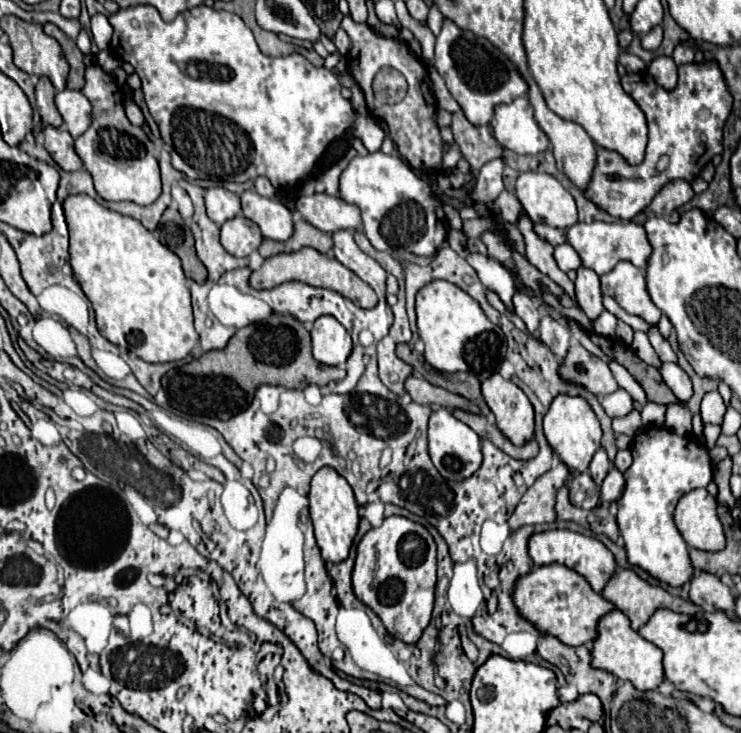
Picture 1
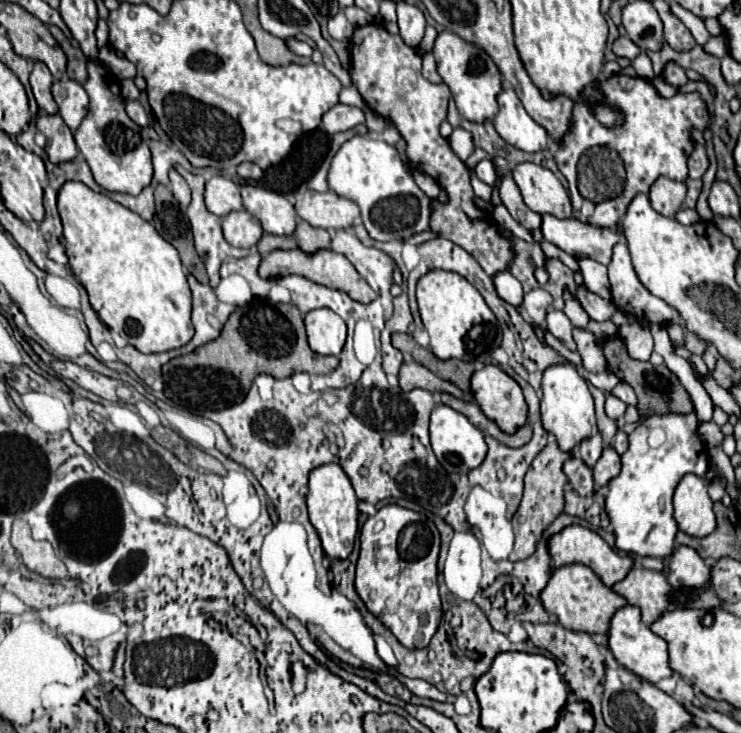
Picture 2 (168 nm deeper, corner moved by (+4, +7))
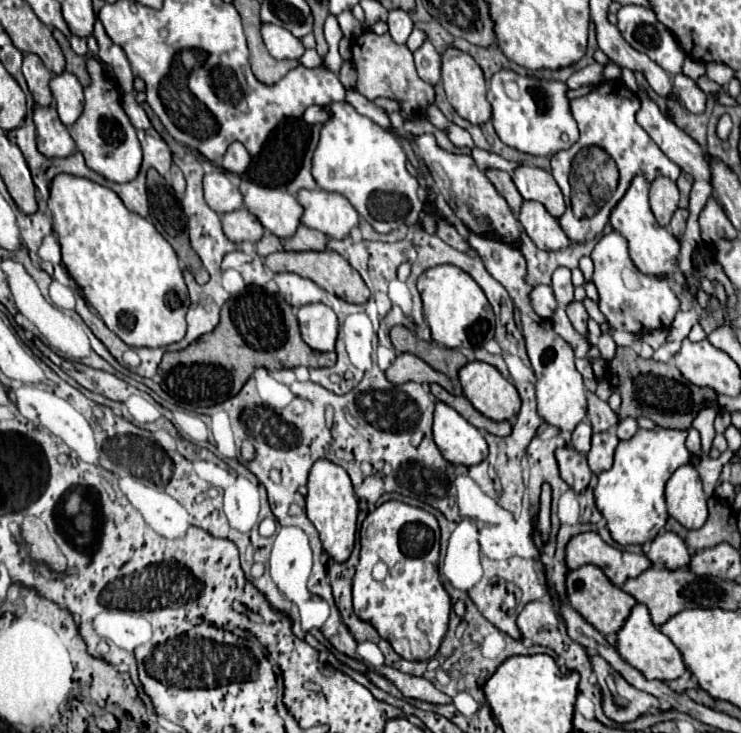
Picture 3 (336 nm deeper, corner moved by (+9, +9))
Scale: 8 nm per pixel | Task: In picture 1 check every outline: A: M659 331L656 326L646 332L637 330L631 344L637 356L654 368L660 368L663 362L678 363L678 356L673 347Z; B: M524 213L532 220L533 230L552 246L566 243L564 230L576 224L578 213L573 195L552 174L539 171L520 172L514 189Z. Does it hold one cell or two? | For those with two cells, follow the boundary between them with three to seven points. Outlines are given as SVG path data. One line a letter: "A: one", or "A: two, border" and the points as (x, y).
A: two, border (646, 332), (648, 340), (662, 362)
B: two, border (533, 223), (546, 223), (563, 230)

